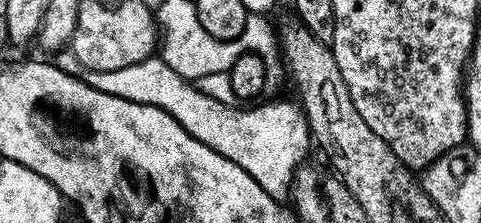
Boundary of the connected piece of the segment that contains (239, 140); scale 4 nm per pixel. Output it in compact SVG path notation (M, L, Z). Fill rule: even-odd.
M154 56L135 64L131 97L139 104L147 104L167 112L195 140L207 144L219 156L239 164L273 198L285 200L293 188L293 175L306 161L305 153L311 150L311 135L305 112L296 101L265 102L253 104L250 110L228 106L200 90L200 85L179 76L160 56Z

